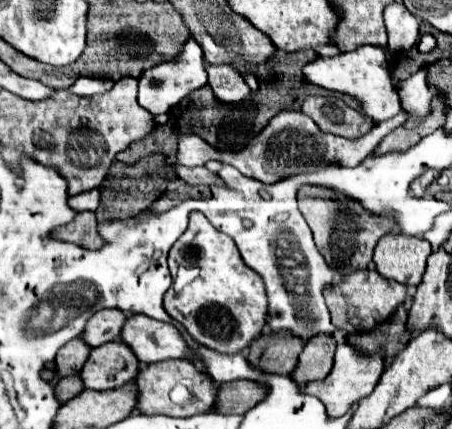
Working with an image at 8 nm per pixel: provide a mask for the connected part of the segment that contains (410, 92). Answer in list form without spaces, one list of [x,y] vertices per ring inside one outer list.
[[[421,69],[409,79],[397,83],[397,95],[401,99],[401,107],[405,109],[407,117],[427,117],[431,113],[433,91],[423,89],[425,77],[427,77],[427,69]]]

